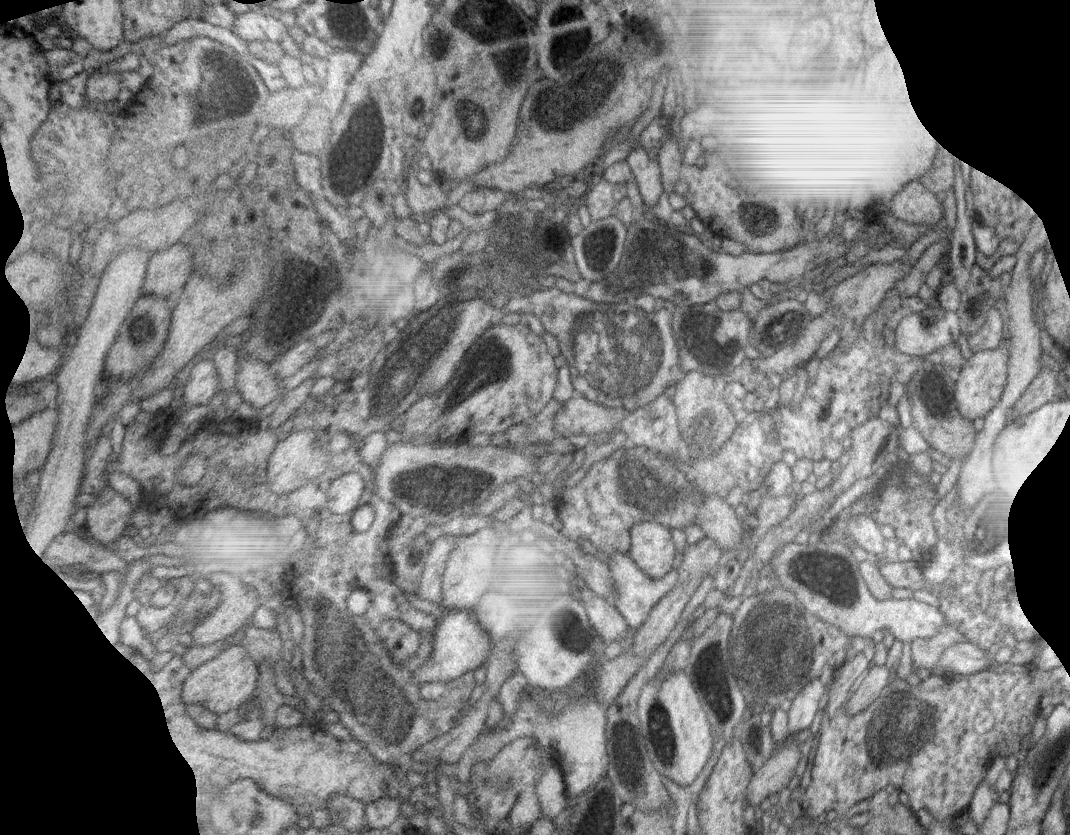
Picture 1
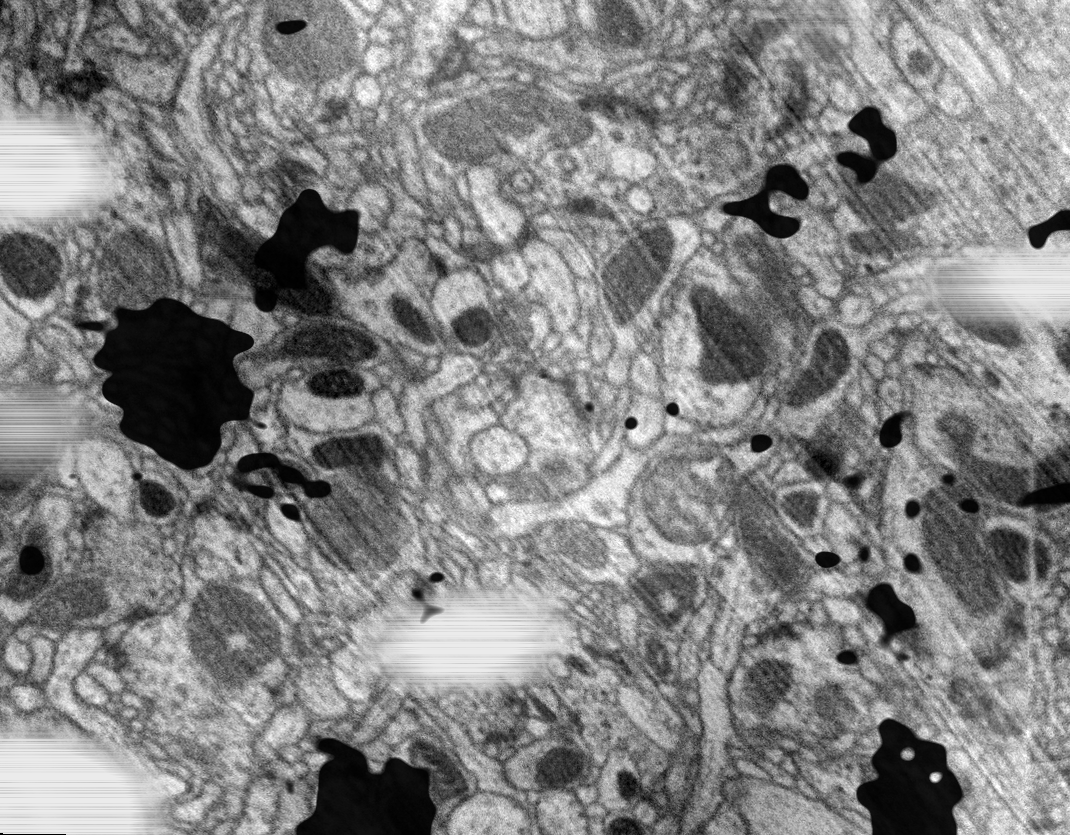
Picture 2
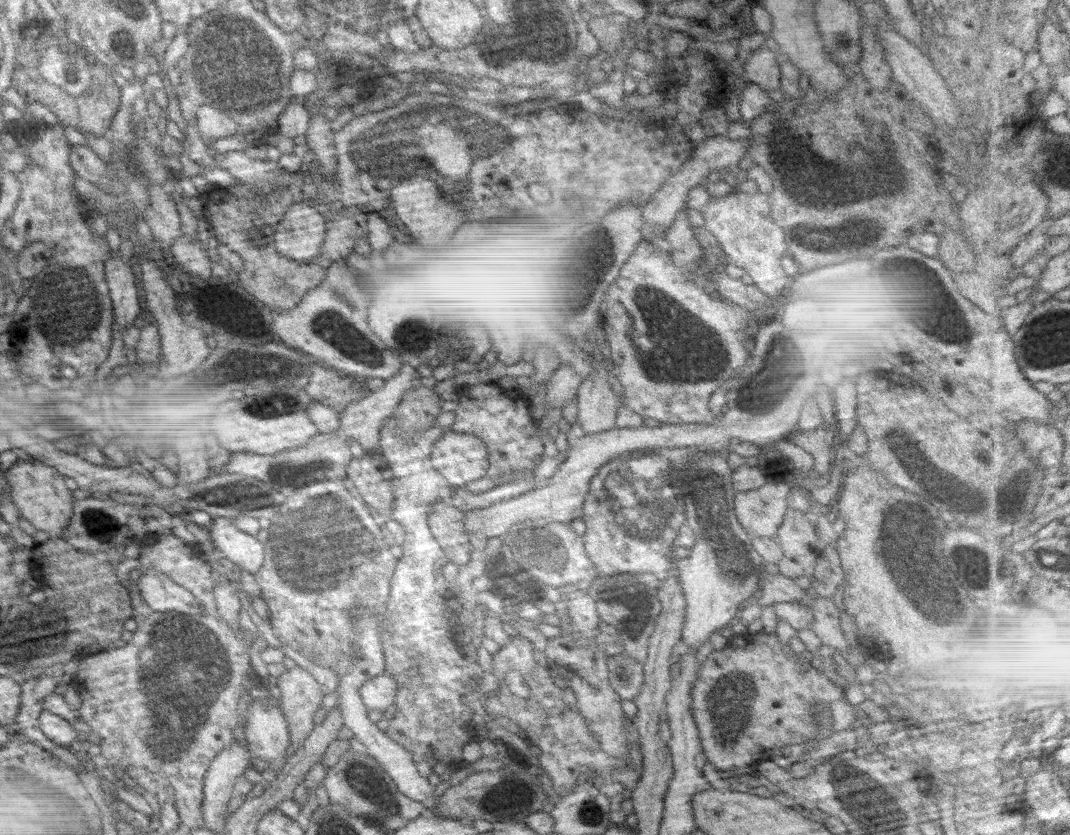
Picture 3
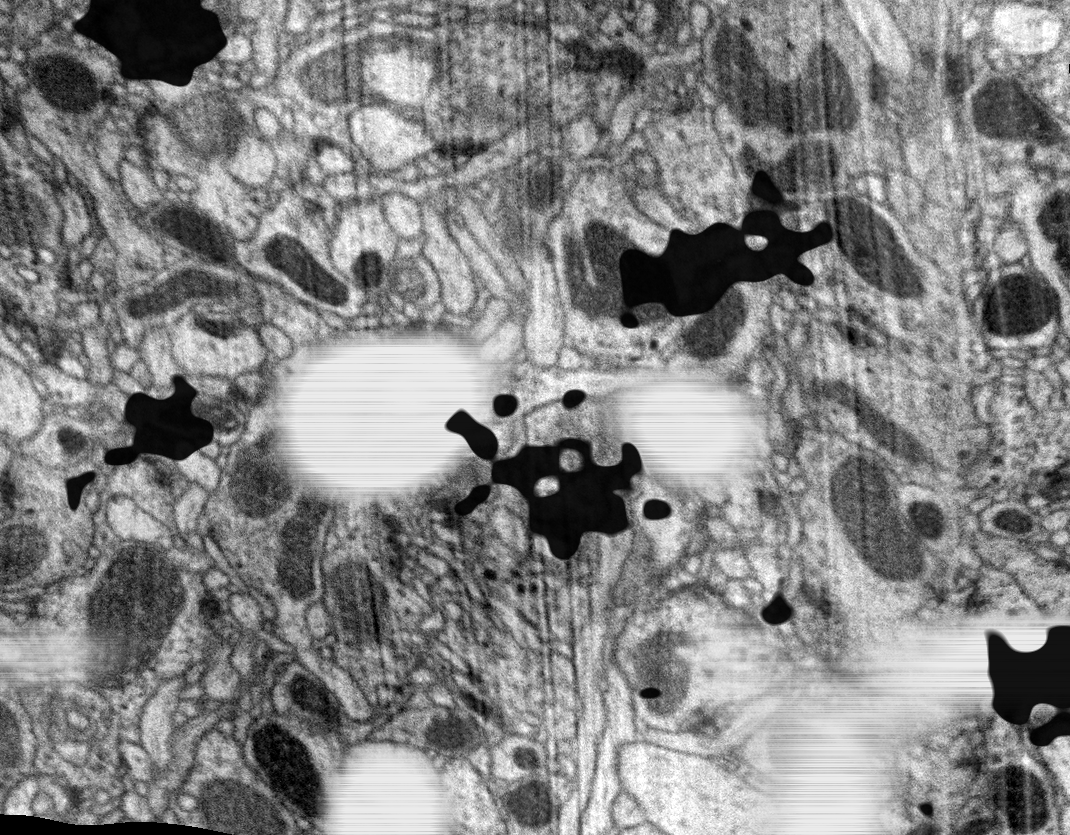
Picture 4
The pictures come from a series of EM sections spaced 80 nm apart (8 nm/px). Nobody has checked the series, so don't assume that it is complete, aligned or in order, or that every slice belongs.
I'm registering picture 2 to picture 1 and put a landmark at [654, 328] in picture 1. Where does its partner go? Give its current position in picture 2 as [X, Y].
[701, 540]

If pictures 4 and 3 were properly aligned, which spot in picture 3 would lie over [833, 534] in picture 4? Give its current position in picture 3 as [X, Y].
[877, 584]

